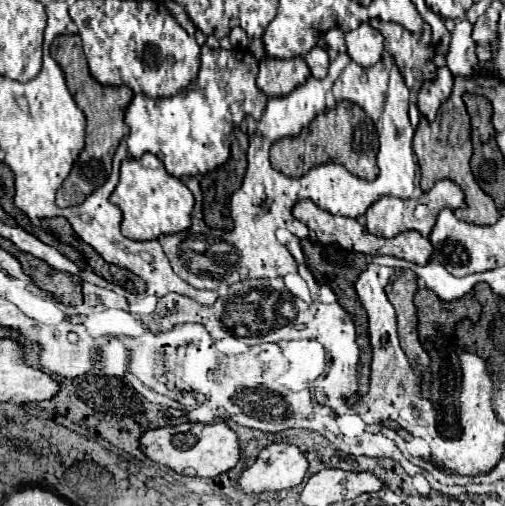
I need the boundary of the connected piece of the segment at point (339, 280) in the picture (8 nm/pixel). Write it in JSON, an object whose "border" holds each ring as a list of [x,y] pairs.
{"border":[[[304,239],[302,241],[302,251],[306,255],[306,263],[308,269],[312,271],[312,275],[316,277],[316,281],[320,285],[328,285],[336,295],[338,295],[338,303],[352,315],[352,319],[356,319],[356,343],[360,343],[360,371],[358,371],[358,393],[364,395],[368,391],[368,377],[370,377],[370,361],[372,361],[372,353],[370,353],[370,341],[368,341],[368,317],[364,307],[358,301],[358,295],[354,291],[354,281],[356,277],[366,269],[366,255],[362,253],[350,253],[338,245],[324,245],[320,241],[312,241],[312,239]]]}

